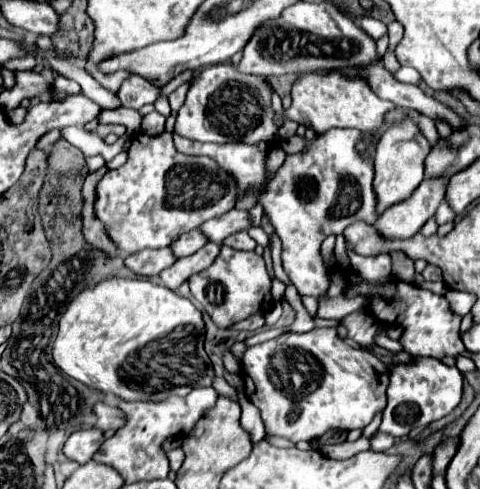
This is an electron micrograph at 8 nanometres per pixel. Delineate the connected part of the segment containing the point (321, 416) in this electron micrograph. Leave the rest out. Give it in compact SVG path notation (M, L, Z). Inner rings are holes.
M315 327L315 329L307 331L307 333L291 333L291 331L287 331L287 333L281 333L281 335L275 337L275 339L269 339L269 341L265 341L265 343L253 345L253 347L249 347L249 349L245 351L245 355L243 355L241 375L243 375L243 383L245 383L245 395L247 395L249 401L261 411L261 417L263 417L267 435L279 435L279 437L285 437L285 439L289 439L289 441L293 441L293 443L321 437L327 429L333 429L333 427L337 427L337 429L347 429L347 431L351 431L351 429L363 429L363 427L367 427L367 425L373 421L373 417L375 417L377 413L381 413L381 411L387 407L387 393L385 393L385 391L387 391L387 385L389 385L389 369L387 369L387 365L381 363L379 359L375 359L375 357L373 357L371 353L367 353L367 351L353 349L353 347L345 345L343 339L337 335L335 329L325 329L325 327L319 329L319 327ZM375 367L383 367L383 377L375 371Z

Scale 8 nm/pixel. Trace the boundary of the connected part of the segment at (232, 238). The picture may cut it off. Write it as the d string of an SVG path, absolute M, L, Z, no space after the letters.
M247 231L233 233L233 235L229 235L223 243L229 245L229 247L233 247L233 249L241 249L241 251L253 251L255 245L257 245L257 243L247 235Z

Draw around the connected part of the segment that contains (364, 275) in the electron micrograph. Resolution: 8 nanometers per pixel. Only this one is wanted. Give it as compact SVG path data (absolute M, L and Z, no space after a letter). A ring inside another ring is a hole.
M347 244L346 251L351 257L351 267L353 267L355 275L359 273L359 277L363 281L369 281L373 285L375 283L383 285L391 277L391 257L389 257L389 254L381 253L370 257L353 255Z

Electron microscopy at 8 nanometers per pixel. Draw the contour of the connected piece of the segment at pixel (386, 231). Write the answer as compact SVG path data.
M423 181L413 197L389 207L377 217L375 229L383 239L409 239L431 219L443 201L443 189L447 181Z

